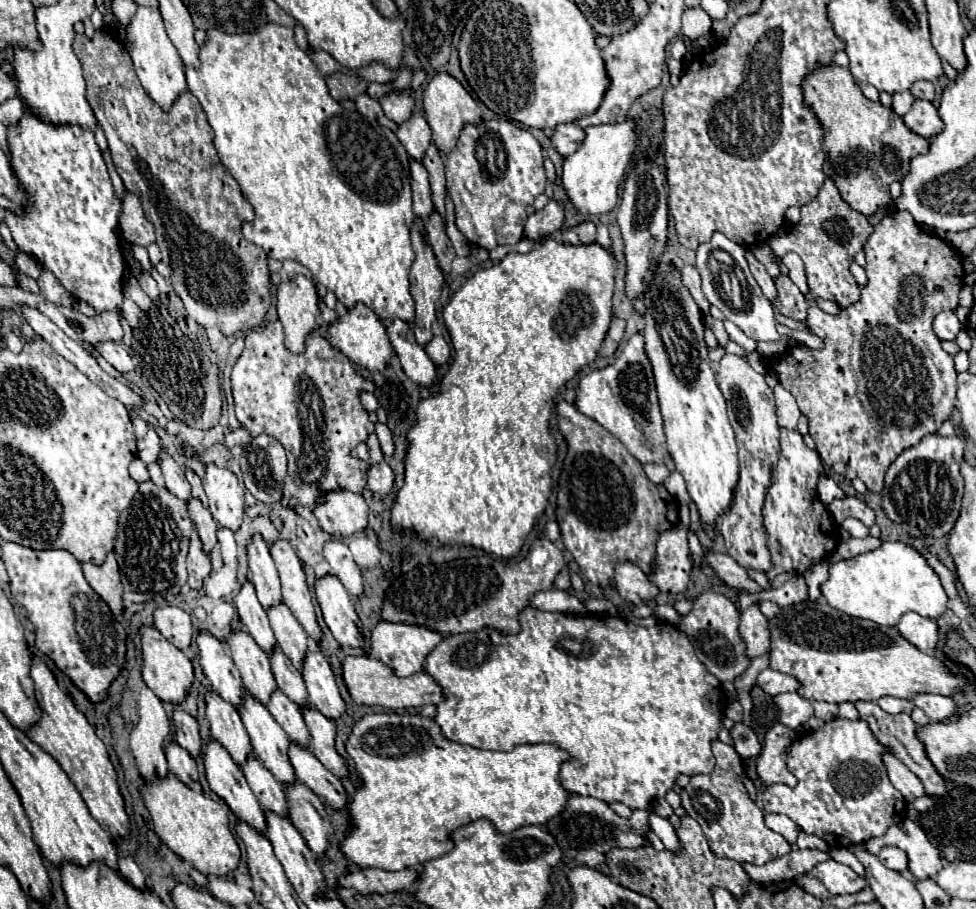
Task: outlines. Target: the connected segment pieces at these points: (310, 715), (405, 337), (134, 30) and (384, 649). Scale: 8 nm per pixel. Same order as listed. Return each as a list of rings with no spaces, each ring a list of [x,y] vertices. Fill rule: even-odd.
[[[302,706],[302,716],[304,722],[310,730],[312,742],[308,746],[310,752],[314,752],[314,756],[330,770],[334,772],[338,778],[346,776],[346,762],[338,756],[336,748],[334,748],[334,738],[336,738],[336,726],[330,718],[326,718],[322,712],[318,712],[314,706]]]
[[[396,318],[390,324],[386,324],[386,334],[390,338],[390,344],[392,344],[396,356],[400,358],[404,372],[416,384],[430,386],[436,380],[436,366],[426,356],[424,348],[416,342],[412,328],[404,320]]]
[[[138,6],[134,18],[126,26],[126,50],[132,56],[136,74],[140,78],[144,90],[150,94],[150,98],[162,110],[168,112],[172,102],[186,90],[186,78],[184,78],[184,64],[166,34],[166,28],[164,28],[158,8]]]
[[[378,622],[372,628],[372,642],[368,656],[386,664],[394,676],[412,676],[424,668],[424,658],[434,650],[434,646],[444,636],[436,636],[436,632],[428,632],[428,628],[412,628],[410,624],[388,624]]]

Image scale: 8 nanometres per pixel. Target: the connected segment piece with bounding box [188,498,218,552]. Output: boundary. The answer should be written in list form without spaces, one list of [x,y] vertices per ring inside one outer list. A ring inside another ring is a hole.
[[[190,498],[190,500],[188,500],[188,512],[190,512],[192,522],[194,522],[196,528],[198,528],[198,536],[200,536],[200,540],[202,540],[202,544],[204,544],[204,552],[210,552],[210,550],[214,548],[214,544],[218,542],[218,540],[216,540],[216,530],[218,530],[218,526],[216,526],[210,510],[204,508],[198,498]]]

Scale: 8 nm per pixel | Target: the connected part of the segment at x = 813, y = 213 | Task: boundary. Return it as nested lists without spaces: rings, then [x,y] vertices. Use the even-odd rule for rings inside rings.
[[[826,180],[818,196],[802,206],[802,220],[790,230],[790,234],[778,236],[776,240],[772,238],[770,246],[774,252],[796,252],[802,258],[808,278],[808,292],[804,294],[808,302],[832,300],[840,308],[848,308],[860,298],[860,286],[850,276],[848,266],[854,254],[866,244],[870,234],[870,222],[860,212],[848,208],[848,204],[840,200],[834,182]]]

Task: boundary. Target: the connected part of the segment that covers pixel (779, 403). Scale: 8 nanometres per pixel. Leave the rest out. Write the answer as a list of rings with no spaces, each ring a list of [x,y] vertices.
[[[780,384],[774,388],[774,396],[776,396],[776,416],[778,416],[778,426],[794,430],[800,418],[800,410],[798,404],[794,400],[794,396],[784,390]]]

